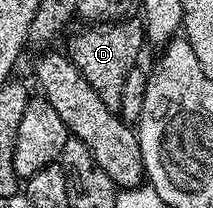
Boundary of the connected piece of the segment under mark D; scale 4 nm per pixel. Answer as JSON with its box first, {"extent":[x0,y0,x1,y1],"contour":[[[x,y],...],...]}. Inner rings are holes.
{"extent":[66,16,146,108],"contour":[[[133,16],[123,22],[102,22],[98,28],[84,28],[68,42],[66,47],[72,63],[86,76],[90,88],[102,96],[108,106],[116,108],[120,105],[120,93],[124,83],[124,75],[130,72],[141,61],[140,49],[146,46],[146,35],[143,21]]]}

